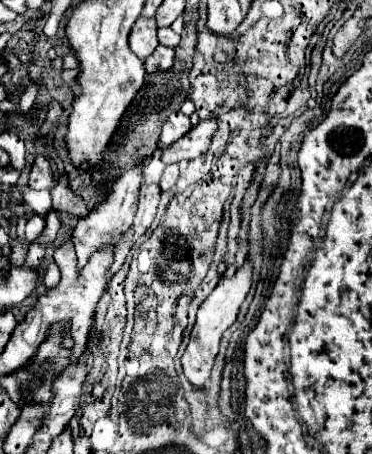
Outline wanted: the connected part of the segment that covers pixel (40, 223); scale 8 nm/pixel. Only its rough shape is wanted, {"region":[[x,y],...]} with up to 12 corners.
{"region":[[30,218],[25,227],[25,236],[32,243],[43,231],[45,219]]}

